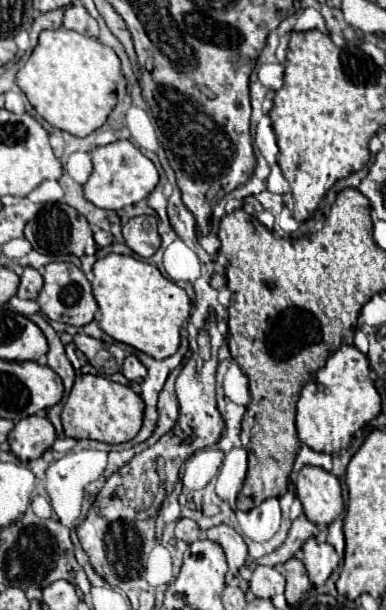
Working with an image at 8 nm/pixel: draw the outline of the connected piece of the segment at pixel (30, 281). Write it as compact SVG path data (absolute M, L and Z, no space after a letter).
M27 266L27 268L23 270L17 296L19 296L19 298L33 298L33 300L35 300L35 298L39 296L41 288L43 288L43 276L39 274L39 270Z

